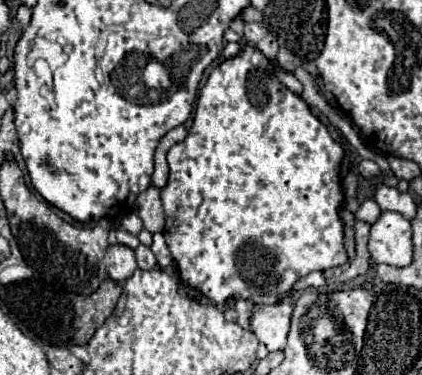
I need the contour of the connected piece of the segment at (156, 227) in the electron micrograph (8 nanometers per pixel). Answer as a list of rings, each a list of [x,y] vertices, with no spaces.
[[[150,185],[142,195],[138,195],[136,201],[138,217],[144,223],[144,229],[150,233],[158,233],[164,229],[164,211],[162,211],[162,201],[160,201],[160,189]]]

